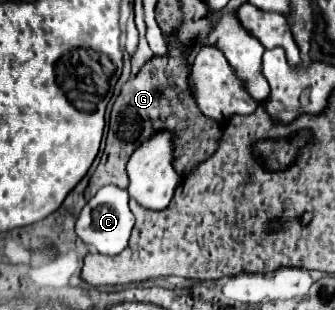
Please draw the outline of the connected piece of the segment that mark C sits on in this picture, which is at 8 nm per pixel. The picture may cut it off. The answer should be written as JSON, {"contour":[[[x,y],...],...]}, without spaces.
{"contour":[[[104,186],[82,208],[76,220],[76,234],[82,238],[82,242],[94,246],[100,254],[116,256],[128,246],[132,226],[134,226],[134,216],[128,208],[128,192],[118,186]]]}

